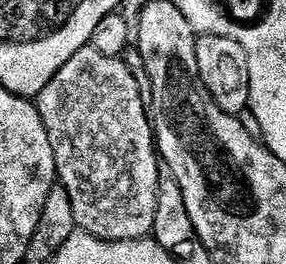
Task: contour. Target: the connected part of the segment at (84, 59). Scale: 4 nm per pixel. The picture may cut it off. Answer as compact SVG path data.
M87 47L76 51L64 67L44 87L44 91L38 94L36 104L38 114L48 131L48 139L52 143L52 155L56 159L58 168L58 181L60 185L67 189L68 196L72 201L72 210L75 216L77 228L84 233L90 233L93 237L99 237L105 241L141 241L151 236L156 219L156 207L158 206L158 166L160 164L160 154L156 148L156 138L152 124L151 114L148 112L148 101L144 96L144 89L138 86L138 81L134 78L134 73L125 65L122 57L109 57L100 55L92 47Z

